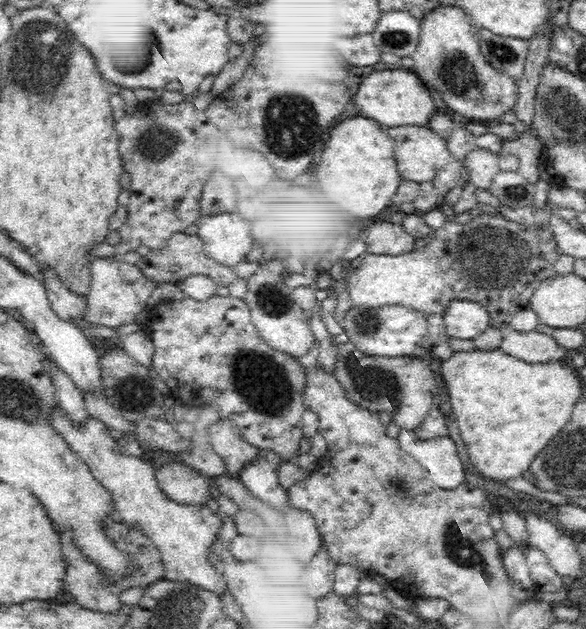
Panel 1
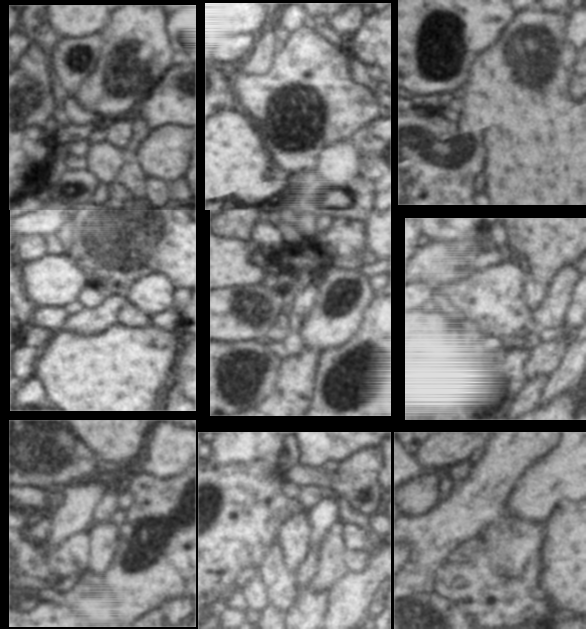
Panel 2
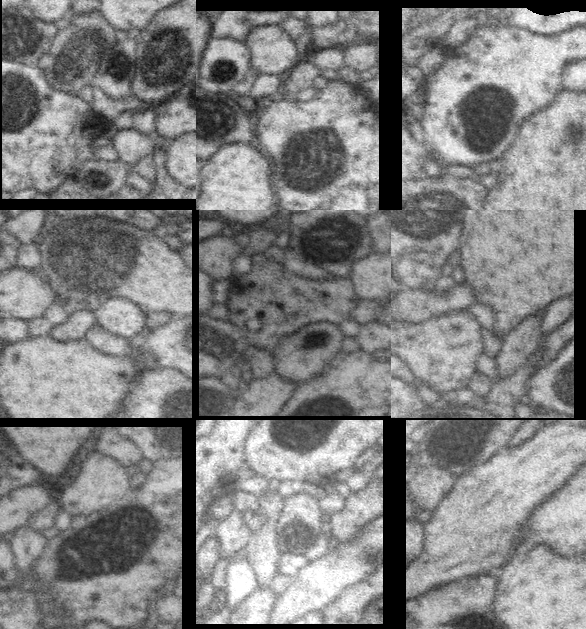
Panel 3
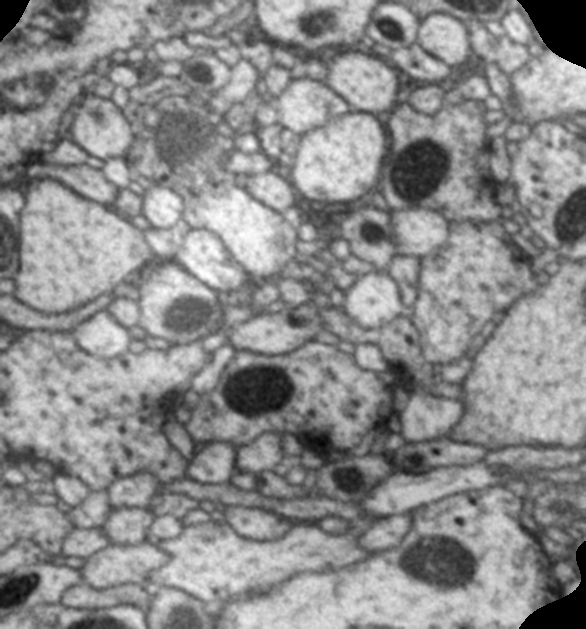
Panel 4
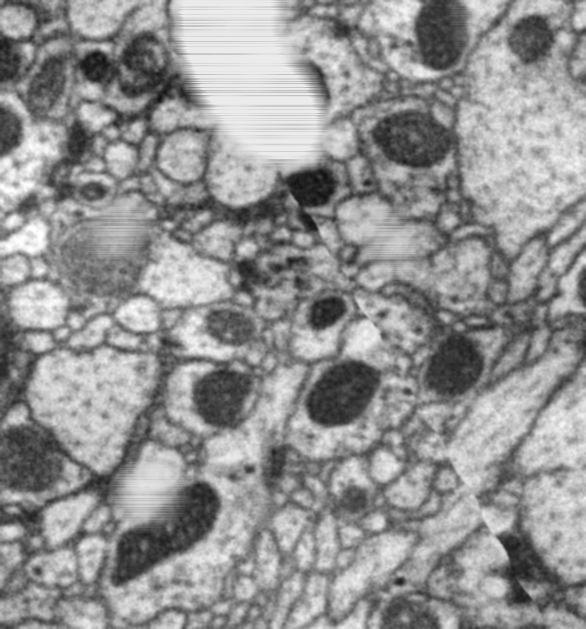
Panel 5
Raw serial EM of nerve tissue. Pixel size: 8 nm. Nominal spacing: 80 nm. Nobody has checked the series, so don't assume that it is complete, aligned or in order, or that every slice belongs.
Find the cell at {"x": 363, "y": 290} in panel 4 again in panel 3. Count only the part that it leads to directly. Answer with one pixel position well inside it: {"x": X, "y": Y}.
{"x": 376, "y": 276}

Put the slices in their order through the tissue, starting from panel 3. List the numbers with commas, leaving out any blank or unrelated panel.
3, 5, 2, 1, 4

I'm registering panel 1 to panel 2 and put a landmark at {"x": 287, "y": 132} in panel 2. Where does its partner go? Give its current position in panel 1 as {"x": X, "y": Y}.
{"x": 297, "y": 135}

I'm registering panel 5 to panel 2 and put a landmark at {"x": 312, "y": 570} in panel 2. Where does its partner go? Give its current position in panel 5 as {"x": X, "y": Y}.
{"x": 303, "y": 573}

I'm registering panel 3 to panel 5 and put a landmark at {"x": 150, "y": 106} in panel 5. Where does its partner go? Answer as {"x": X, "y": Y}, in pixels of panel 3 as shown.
{"x": 165, "y": 104}

